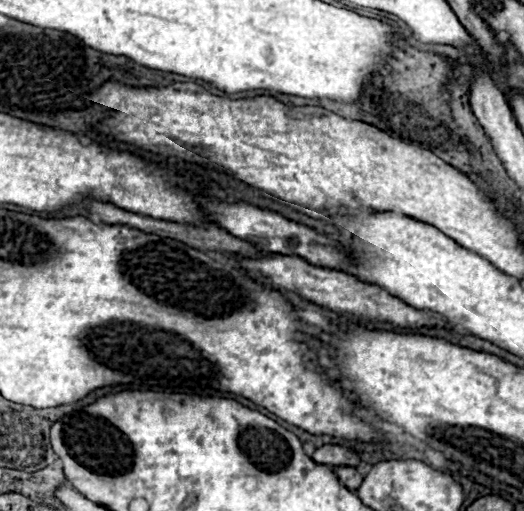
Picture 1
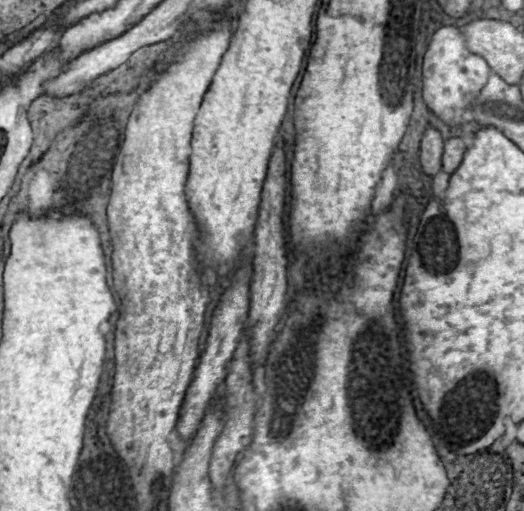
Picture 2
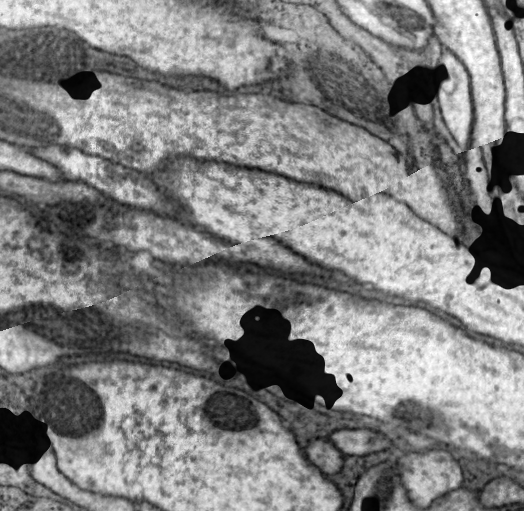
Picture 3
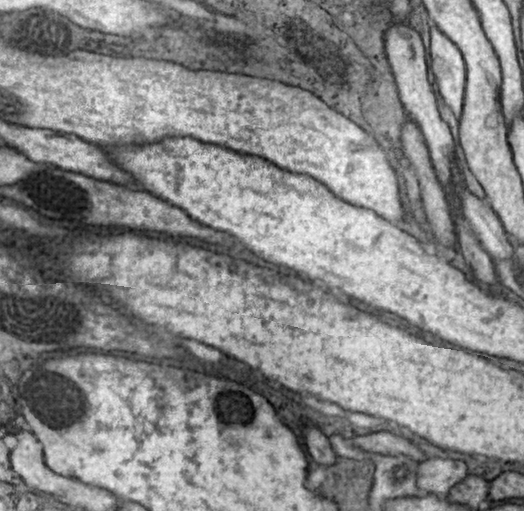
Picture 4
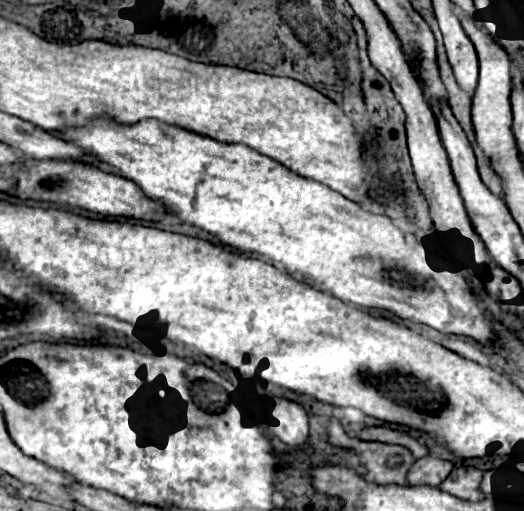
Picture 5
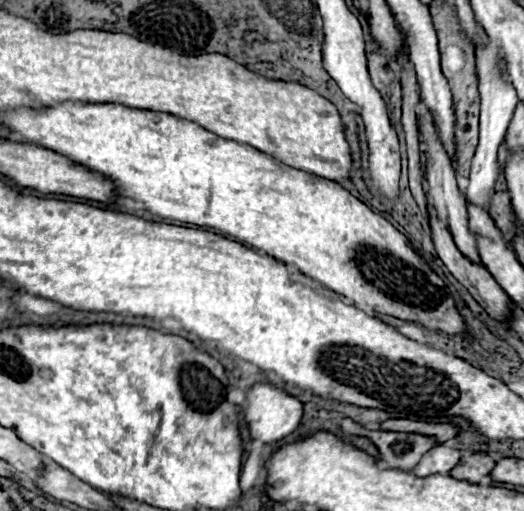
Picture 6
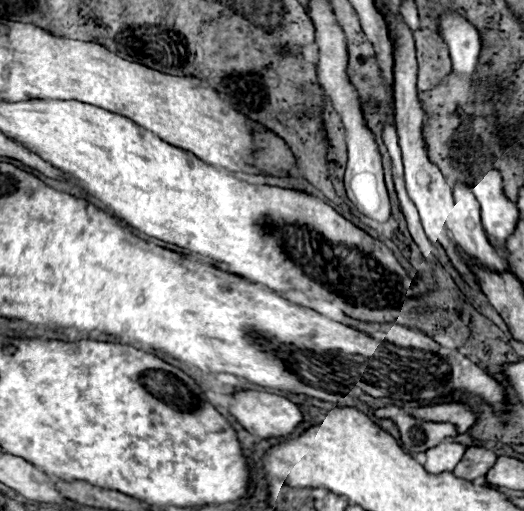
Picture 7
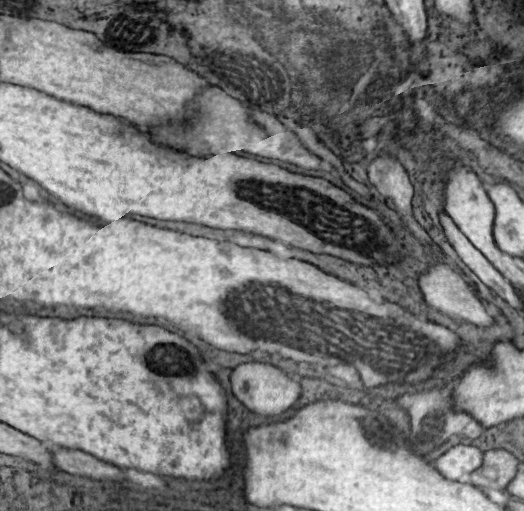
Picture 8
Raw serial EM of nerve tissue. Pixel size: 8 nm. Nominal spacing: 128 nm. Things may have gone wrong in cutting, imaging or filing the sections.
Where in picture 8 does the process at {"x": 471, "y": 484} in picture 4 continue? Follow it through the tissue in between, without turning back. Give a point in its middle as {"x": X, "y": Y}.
{"x": 499, "y": 468}

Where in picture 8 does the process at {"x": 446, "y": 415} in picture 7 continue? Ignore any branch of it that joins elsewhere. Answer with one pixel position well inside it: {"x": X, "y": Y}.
{"x": 509, "y": 384}

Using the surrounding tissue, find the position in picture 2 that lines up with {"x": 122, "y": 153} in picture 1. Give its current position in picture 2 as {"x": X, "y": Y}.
{"x": 174, "y": 428}

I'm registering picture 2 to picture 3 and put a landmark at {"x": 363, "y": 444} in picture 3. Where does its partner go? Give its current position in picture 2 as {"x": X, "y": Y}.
{"x": 429, "y": 131}

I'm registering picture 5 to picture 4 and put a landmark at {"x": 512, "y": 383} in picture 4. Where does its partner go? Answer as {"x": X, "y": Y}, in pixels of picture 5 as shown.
{"x": 497, "y": 380}

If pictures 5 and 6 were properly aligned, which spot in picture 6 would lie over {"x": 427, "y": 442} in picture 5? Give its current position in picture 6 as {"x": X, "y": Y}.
{"x": 431, "y": 436}

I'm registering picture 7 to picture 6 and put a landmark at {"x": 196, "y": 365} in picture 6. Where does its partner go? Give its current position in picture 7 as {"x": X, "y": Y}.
{"x": 177, "y": 382}

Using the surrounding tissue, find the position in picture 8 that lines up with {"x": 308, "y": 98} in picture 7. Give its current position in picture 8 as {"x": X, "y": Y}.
{"x": 317, "y": 99}

